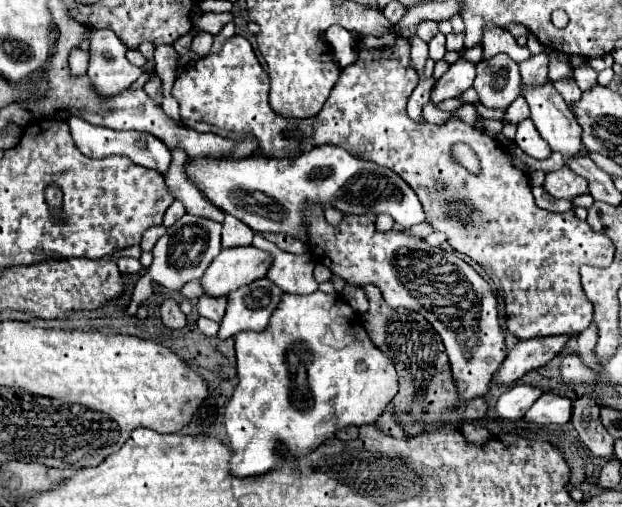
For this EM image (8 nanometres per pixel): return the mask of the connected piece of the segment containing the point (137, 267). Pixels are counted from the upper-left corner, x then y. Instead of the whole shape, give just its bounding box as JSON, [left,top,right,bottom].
[117,257,143,273]

